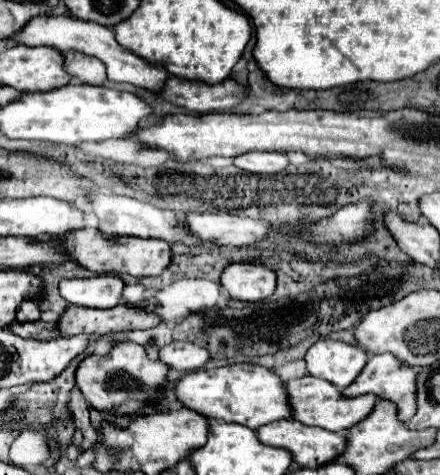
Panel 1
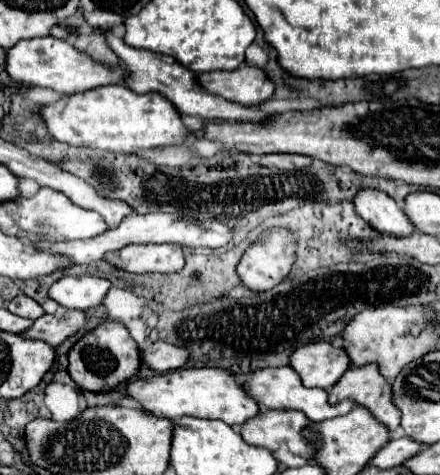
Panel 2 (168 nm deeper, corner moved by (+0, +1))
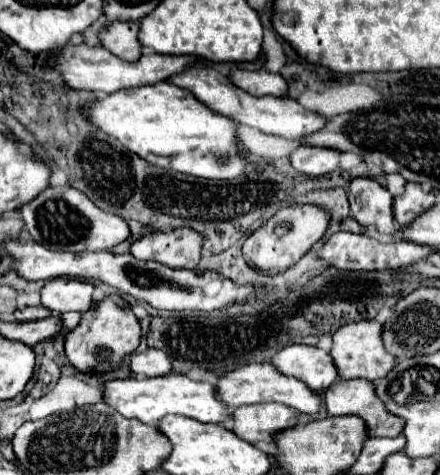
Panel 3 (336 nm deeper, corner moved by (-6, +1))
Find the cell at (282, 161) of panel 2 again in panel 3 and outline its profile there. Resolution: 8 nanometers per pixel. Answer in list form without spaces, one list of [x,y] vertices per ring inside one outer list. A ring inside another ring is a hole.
[[[300,145],[292,155],[290,161],[294,169],[298,169],[304,175],[328,175],[338,167],[342,151],[328,149],[328,147],[312,147],[312,145]]]

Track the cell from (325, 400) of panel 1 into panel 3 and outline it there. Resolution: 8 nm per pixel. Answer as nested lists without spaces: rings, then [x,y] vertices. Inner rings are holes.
[[[250,363],[250,365],[236,367],[234,371],[226,371],[220,377],[220,381],[216,383],[216,395],[230,409],[240,407],[240,405],[270,403],[270,401],[284,403],[292,409],[298,409],[300,413],[316,413],[320,407],[318,393],[310,391],[302,381],[290,379],[290,377],[274,371],[274,367],[270,367],[270,363]]]

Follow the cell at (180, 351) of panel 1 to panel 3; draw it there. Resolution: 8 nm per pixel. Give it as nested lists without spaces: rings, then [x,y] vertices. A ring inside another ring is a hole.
[[[146,349],[130,357],[132,377],[162,377],[172,371],[170,359],[160,349]]]

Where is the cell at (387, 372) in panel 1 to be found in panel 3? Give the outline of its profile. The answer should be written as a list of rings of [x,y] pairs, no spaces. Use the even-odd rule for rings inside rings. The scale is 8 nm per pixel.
[[[366,379],[336,381],[324,395],[330,417],[356,415],[364,419],[368,437],[398,437],[402,433],[402,419],[386,415],[382,403],[374,395],[374,387]]]

